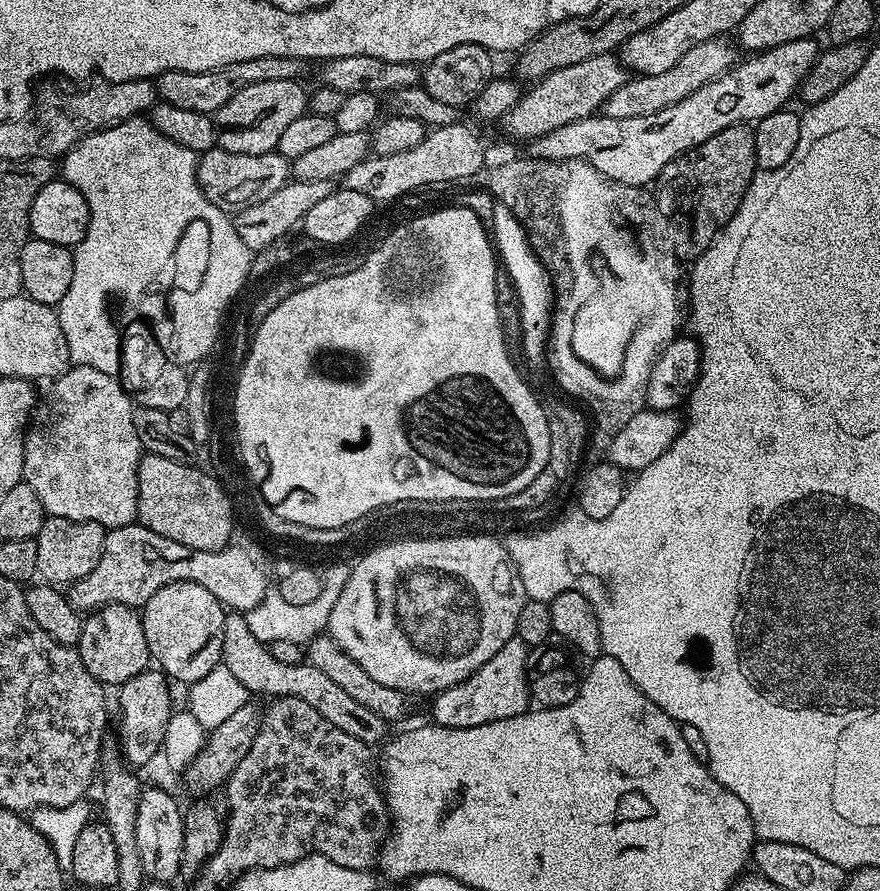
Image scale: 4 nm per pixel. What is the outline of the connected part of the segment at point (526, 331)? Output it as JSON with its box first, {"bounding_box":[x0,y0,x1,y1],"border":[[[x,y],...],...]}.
{"bounding_box":[491,204,553,370],"border":[[[496,204],[494,210],[494,230],[491,233],[492,241],[499,258],[501,267],[511,278],[516,290],[516,298],[520,304],[520,329],[523,340],[520,351],[523,352],[527,364],[534,370],[545,367],[547,361],[547,347],[552,325],[553,298],[552,280],[548,271],[534,255],[529,246],[528,236],[523,226],[513,216],[513,212],[504,204]]]}

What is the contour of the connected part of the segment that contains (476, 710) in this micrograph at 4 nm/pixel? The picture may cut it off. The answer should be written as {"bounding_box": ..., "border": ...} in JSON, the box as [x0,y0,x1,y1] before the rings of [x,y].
{"bounding_box":[431,639,530,728],"border":[[[512,639],[490,658],[470,678],[435,693],[432,700],[431,719],[443,728],[469,728],[486,726],[502,718],[514,718],[530,708],[530,671],[528,672],[530,646],[521,640]]]}

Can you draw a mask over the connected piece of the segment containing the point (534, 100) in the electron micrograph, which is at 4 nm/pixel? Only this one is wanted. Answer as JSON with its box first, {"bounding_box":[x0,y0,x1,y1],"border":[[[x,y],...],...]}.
{"bounding_box":[498,52,630,142],"border":[[[611,52],[574,62],[574,66],[562,66],[562,70],[554,70],[535,81],[529,92],[528,89],[521,91],[518,102],[514,102],[512,109],[500,117],[498,127],[516,140],[531,142],[570,122],[597,115],[603,109],[606,98],[610,98],[610,94],[614,94],[614,90],[618,90],[618,86],[629,78],[630,73],[620,63],[619,55]]]}

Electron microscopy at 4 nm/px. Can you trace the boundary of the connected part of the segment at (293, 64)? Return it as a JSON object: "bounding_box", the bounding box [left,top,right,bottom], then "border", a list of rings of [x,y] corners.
{"bounding_box":[155,54,305,114],"border":[[[266,54],[262,58],[246,58],[246,62],[234,62],[226,66],[218,66],[201,72],[190,70],[170,70],[155,77],[156,95],[161,101],[170,106],[185,110],[194,110],[215,114],[238,90],[246,90],[246,86],[254,86],[254,82],[286,82],[300,80],[303,77],[305,61],[297,56],[279,56]]]}

